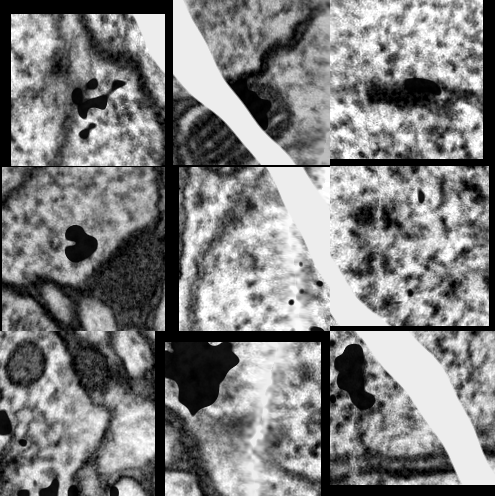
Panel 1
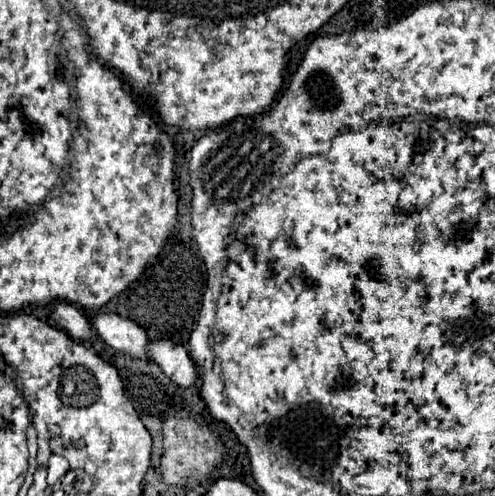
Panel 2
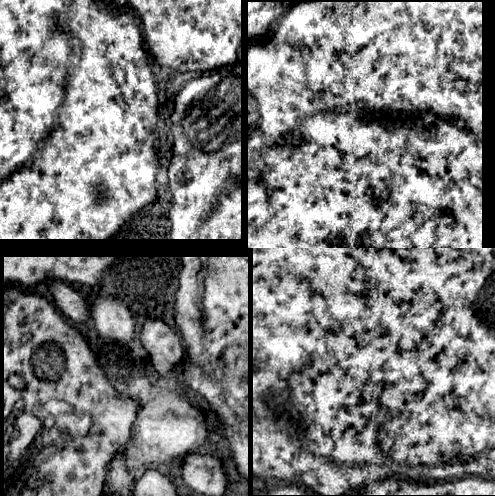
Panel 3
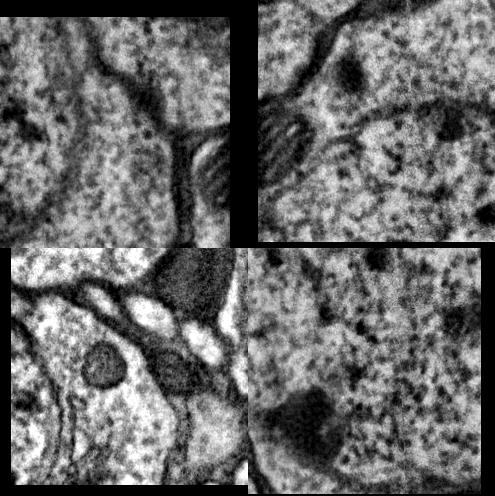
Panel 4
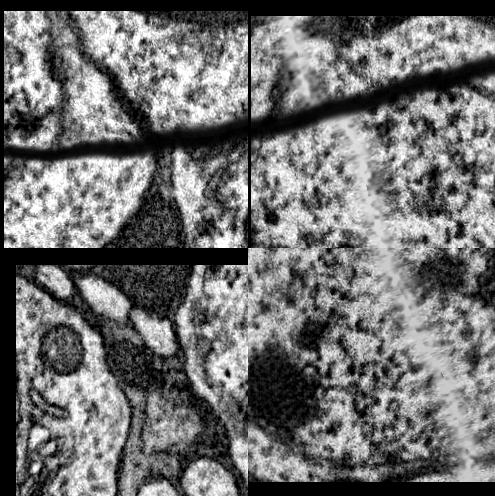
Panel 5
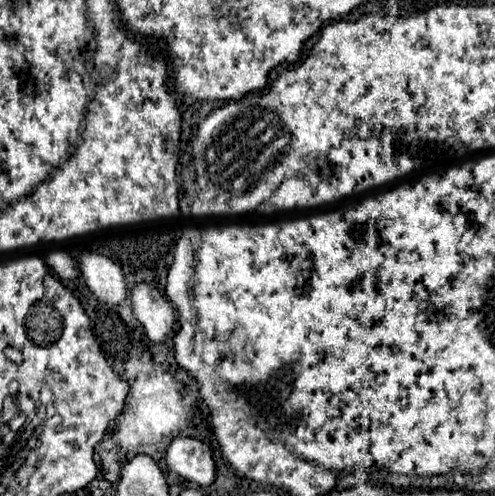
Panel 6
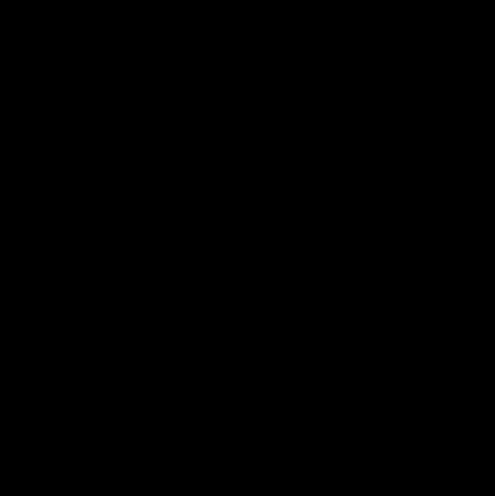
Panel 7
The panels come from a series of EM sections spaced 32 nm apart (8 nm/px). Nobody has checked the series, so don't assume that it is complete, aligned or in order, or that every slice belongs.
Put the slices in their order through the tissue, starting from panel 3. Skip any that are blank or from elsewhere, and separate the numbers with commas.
3, 1, 6, 4, 2, 5

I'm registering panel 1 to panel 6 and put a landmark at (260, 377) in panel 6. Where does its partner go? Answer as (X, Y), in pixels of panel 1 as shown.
(244, 411)

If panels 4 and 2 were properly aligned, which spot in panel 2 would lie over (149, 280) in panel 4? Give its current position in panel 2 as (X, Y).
(122, 302)

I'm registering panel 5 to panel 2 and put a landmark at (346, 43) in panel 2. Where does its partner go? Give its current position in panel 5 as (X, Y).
(335, 43)

